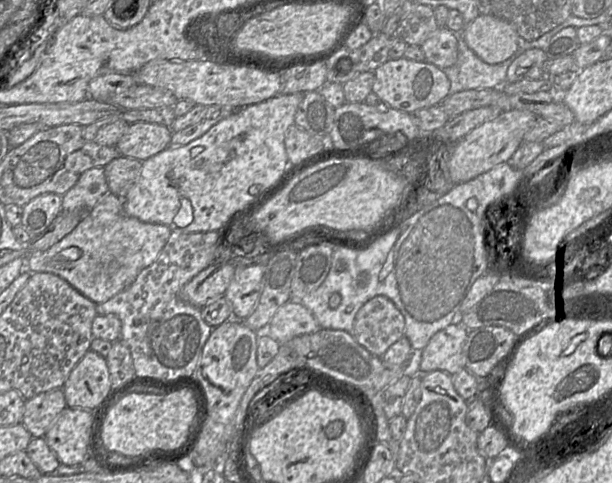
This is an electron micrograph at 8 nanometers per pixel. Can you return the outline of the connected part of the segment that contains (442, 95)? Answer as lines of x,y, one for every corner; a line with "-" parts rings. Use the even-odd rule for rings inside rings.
404,57
387,60
375,71
372,92
389,107
406,113
413,113
422,108
440,105
449,95
450,82
439,67
424,62
417,62

